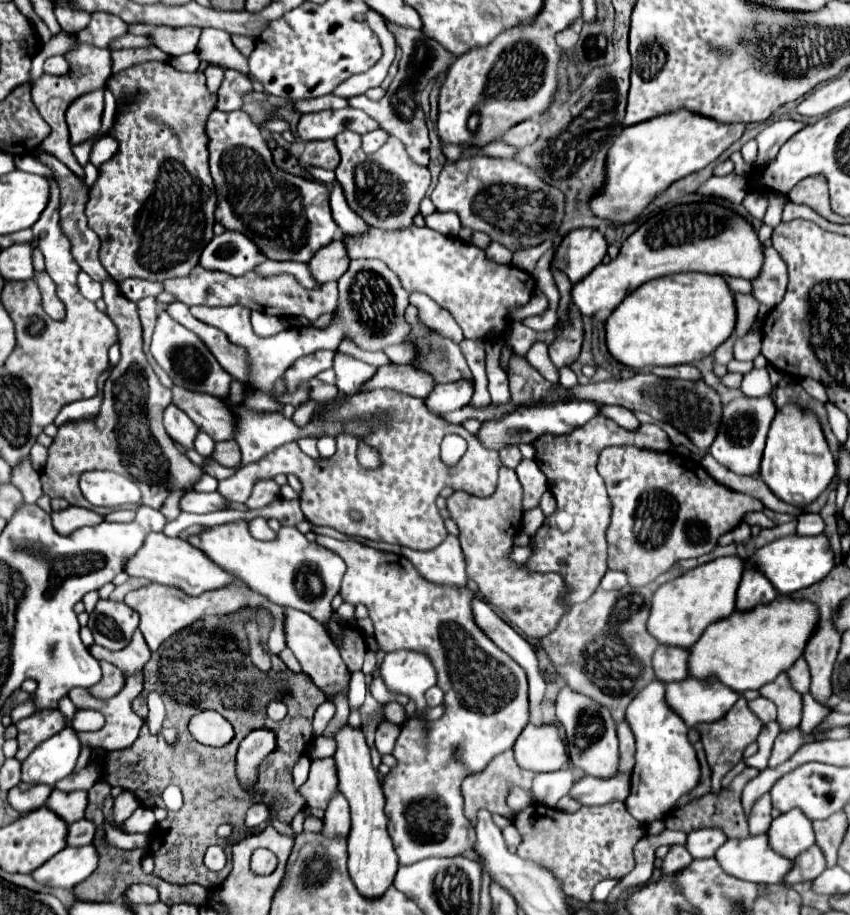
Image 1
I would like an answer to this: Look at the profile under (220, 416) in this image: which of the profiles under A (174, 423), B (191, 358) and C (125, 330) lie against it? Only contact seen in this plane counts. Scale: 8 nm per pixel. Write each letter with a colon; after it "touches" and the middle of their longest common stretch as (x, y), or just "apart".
A: touches (187, 415)
B: touches (197, 391)
C: touches (172, 395)

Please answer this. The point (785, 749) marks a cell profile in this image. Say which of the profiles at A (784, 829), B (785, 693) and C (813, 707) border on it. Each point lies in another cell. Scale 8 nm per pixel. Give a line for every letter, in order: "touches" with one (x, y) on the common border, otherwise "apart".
A: apart
B: touches (789, 730)
C: touches (802, 731)

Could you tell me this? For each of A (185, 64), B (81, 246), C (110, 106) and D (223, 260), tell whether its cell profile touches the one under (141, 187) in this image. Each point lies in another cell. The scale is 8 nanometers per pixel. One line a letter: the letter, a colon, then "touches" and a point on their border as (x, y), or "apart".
A: touches (180, 69)
B: touches (98, 237)
C: touches (116, 108)
D: touches (203, 248)

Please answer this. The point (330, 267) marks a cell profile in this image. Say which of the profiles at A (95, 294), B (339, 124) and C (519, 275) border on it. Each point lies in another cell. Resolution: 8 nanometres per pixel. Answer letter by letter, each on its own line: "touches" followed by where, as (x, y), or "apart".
A: apart
B: apart
C: touches (346, 248)

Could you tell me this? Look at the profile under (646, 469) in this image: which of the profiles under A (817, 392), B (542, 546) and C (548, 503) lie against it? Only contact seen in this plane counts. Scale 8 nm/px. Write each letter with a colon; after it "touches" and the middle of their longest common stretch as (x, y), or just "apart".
A: apart
B: touches (606, 489)
C: apart

